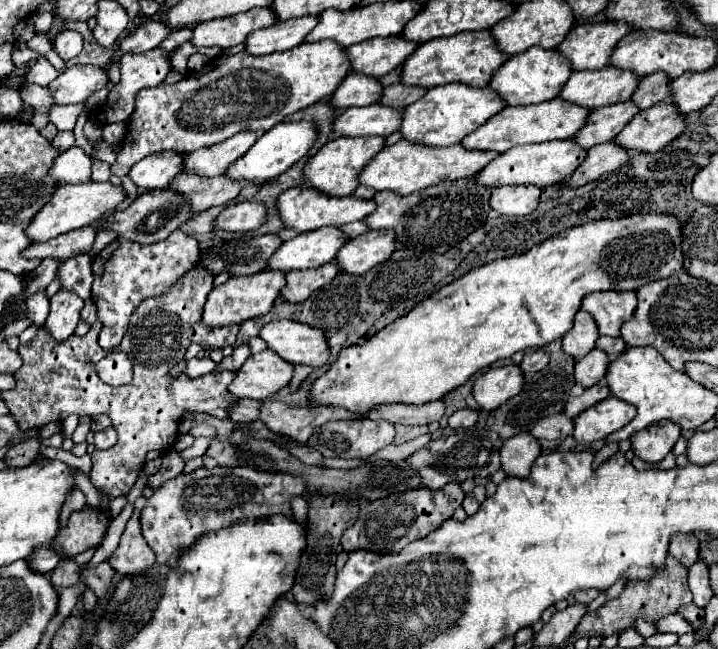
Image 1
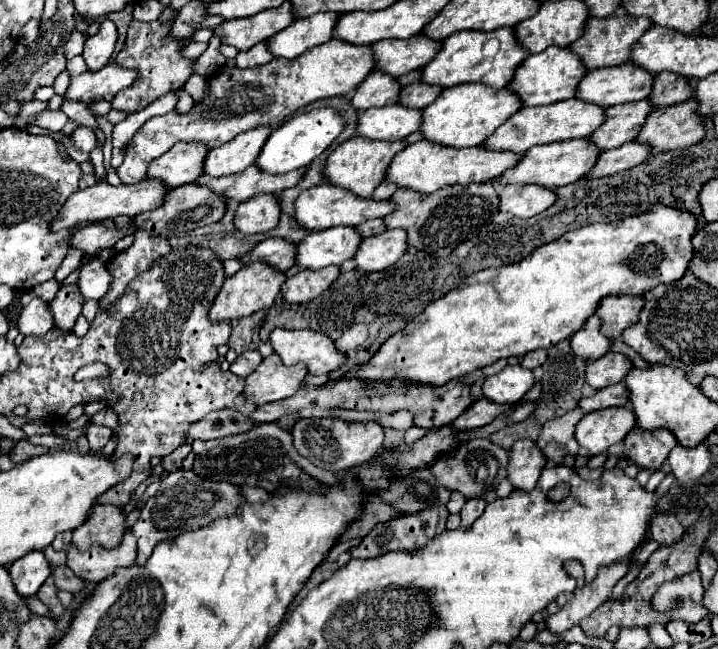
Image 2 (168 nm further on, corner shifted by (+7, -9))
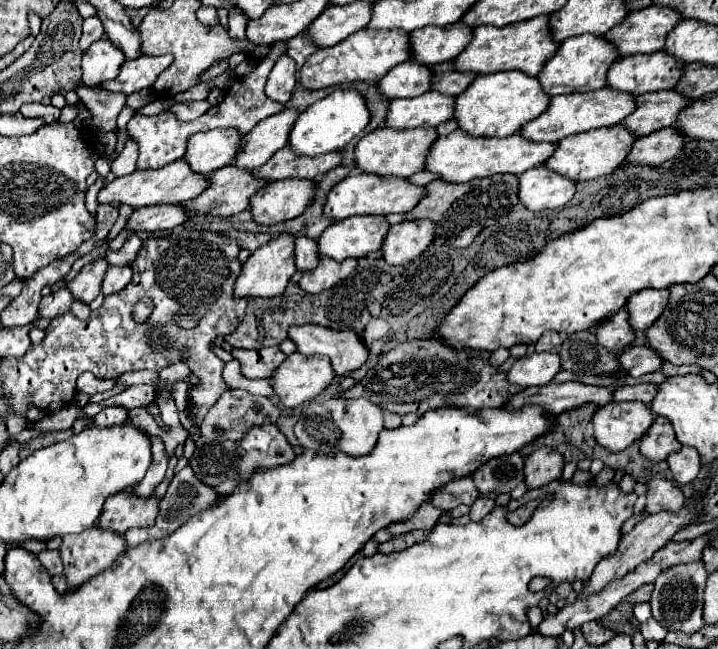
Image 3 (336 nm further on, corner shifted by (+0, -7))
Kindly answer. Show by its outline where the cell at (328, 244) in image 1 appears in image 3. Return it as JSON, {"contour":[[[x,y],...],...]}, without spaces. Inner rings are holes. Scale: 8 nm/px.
{"contour":[[[348,217],[342,221],[334,221],[318,239],[318,253],[320,257],[330,257],[334,261],[344,261],[344,259],[358,259],[370,251],[378,251],[384,237],[388,233],[388,223],[384,217]]]}

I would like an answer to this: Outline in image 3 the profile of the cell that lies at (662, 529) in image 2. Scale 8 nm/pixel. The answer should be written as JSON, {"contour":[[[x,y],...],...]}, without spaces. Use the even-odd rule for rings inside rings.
{"contour":[[[652,475],[648,483],[648,503],[646,511],[656,513],[656,511],[670,511],[678,513],[684,507],[686,499],[682,491],[668,481],[664,475]]]}

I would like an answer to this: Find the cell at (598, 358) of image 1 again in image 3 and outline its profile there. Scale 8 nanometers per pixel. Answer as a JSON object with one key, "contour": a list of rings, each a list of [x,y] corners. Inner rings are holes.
{"contour":[[[642,345],[642,347],[628,347],[624,349],[620,355],[618,355],[618,369],[630,377],[640,377],[644,373],[652,373],[652,371],[658,371],[662,365],[662,359],[660,355]]]}

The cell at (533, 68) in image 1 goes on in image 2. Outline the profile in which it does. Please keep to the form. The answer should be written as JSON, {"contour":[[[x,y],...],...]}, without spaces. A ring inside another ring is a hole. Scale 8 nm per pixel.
{"contour":[[[547,47],[541,53],[535,53],[521,63],[521,67],[515,73],[513,83],[509,85],[511,91],[515,91],[525,107],[535,105],[551,105],[557,101],[565,101],[577,95],[577,85],[585,77],[585,67],[581,67],[581,59],[569,51],[569,47]]]}

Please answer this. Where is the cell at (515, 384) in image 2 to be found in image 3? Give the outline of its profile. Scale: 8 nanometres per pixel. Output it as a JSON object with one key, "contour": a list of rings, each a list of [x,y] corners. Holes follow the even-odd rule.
{"contour":[[[532,353],[518,359],[508,371],[508,383],[522,389],[548,385],[560,371],[560,357],[556,353]]]}

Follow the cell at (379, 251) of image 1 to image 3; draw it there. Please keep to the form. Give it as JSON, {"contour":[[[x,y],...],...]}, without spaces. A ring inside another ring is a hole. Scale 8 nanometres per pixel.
{"contour":[[[402,221],[392,225],[382,243],[382,259],[388,265],[408,265],[408,261],[426,251],[432,237],[432,221]]]}

